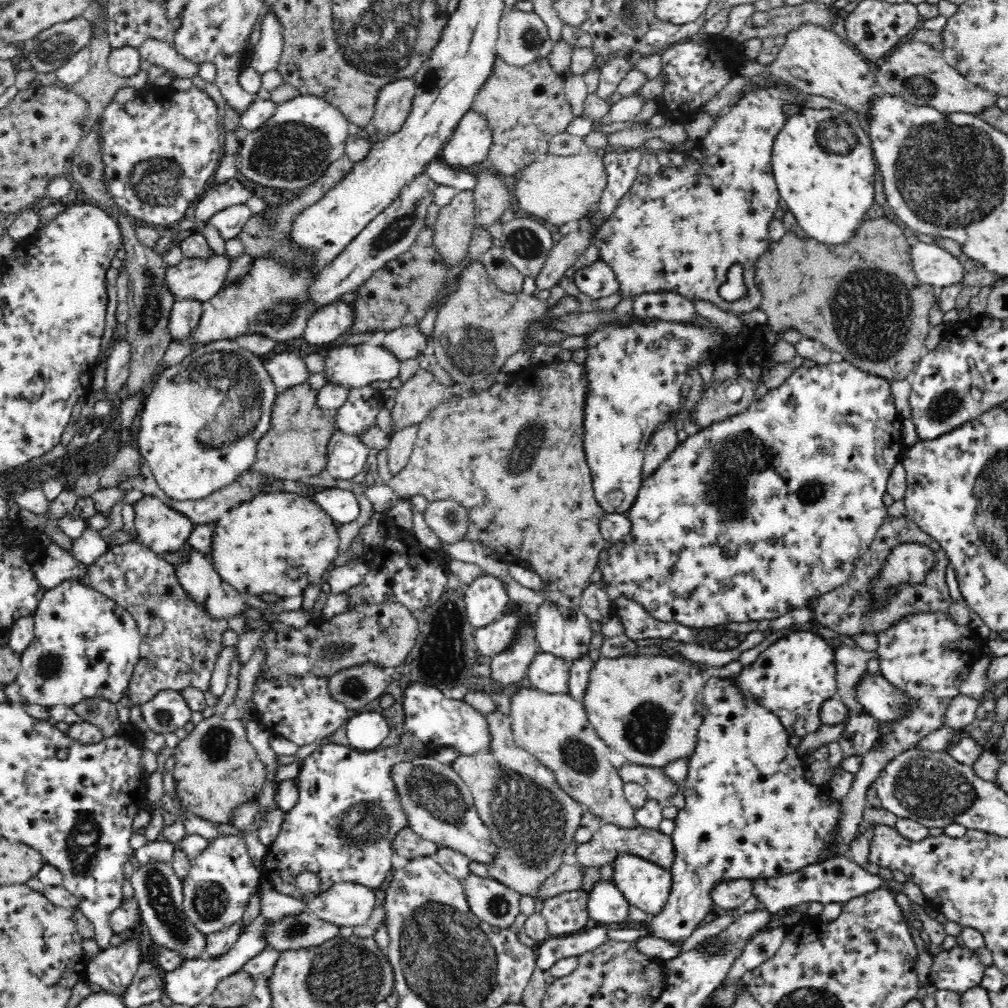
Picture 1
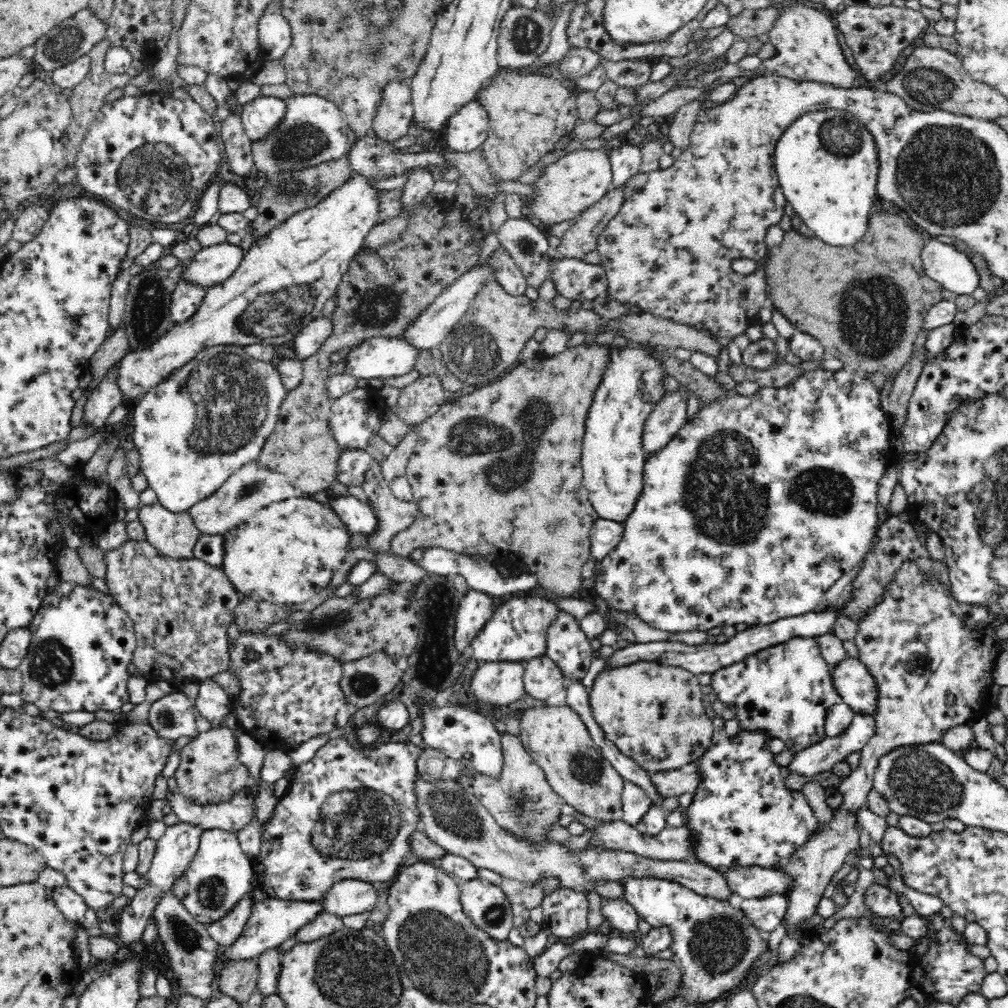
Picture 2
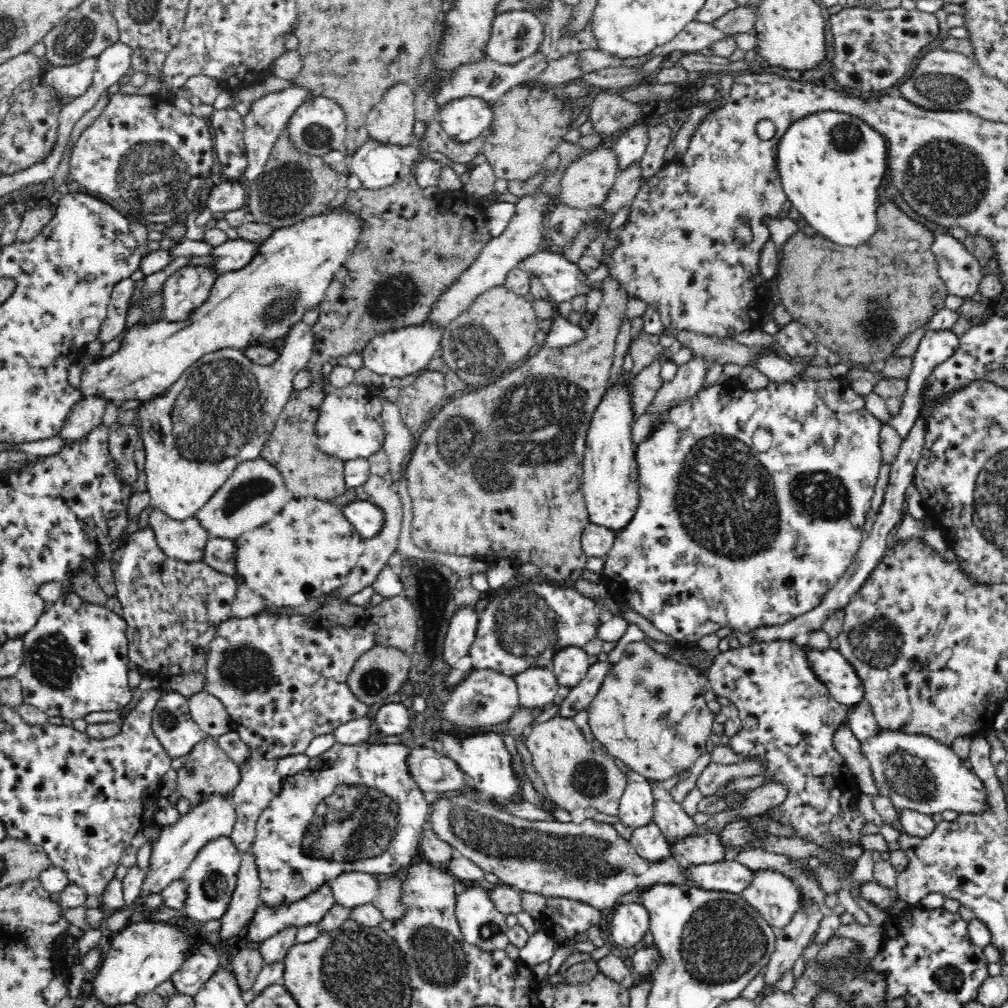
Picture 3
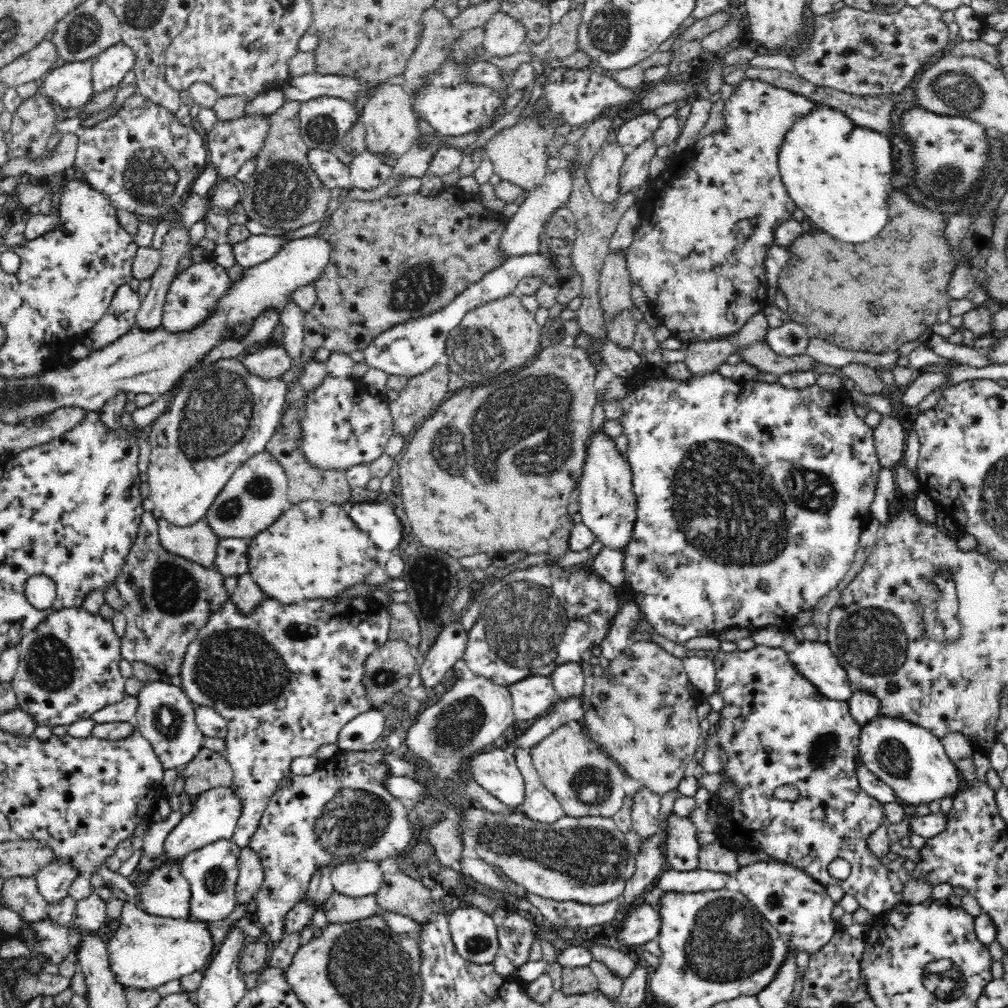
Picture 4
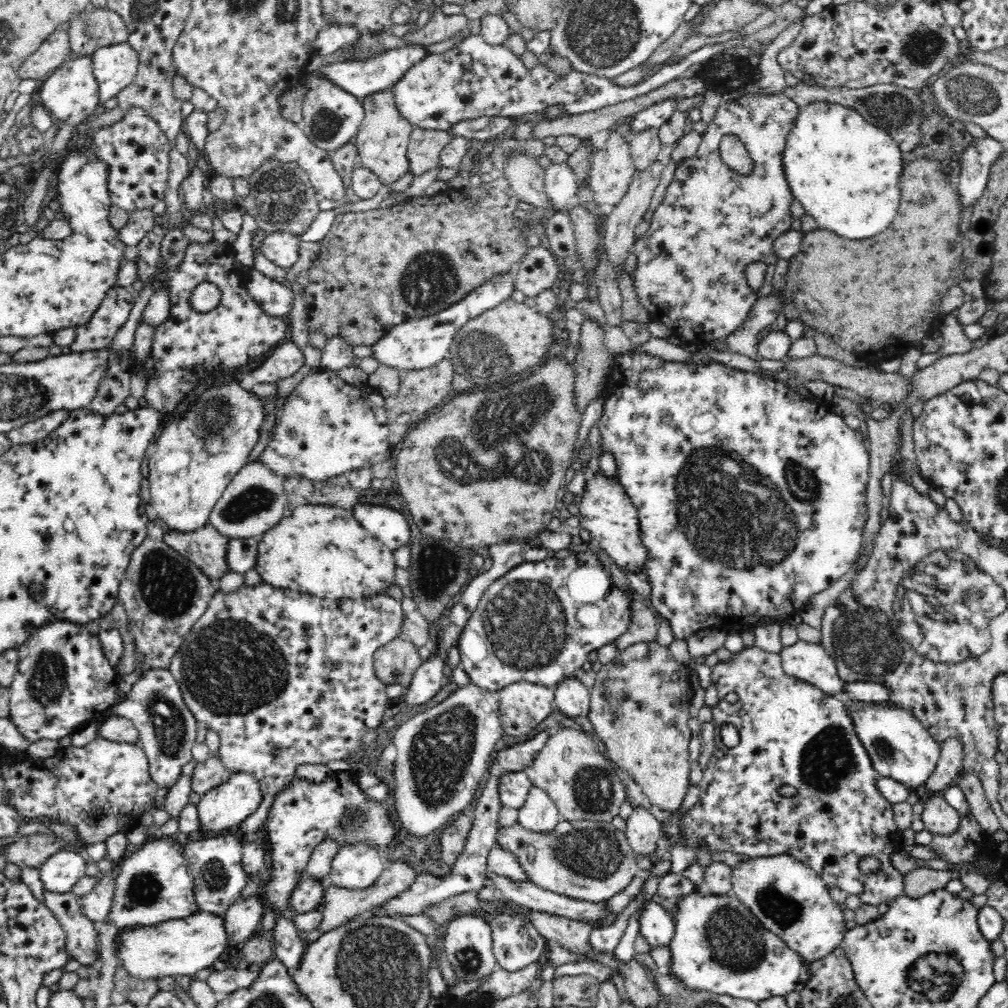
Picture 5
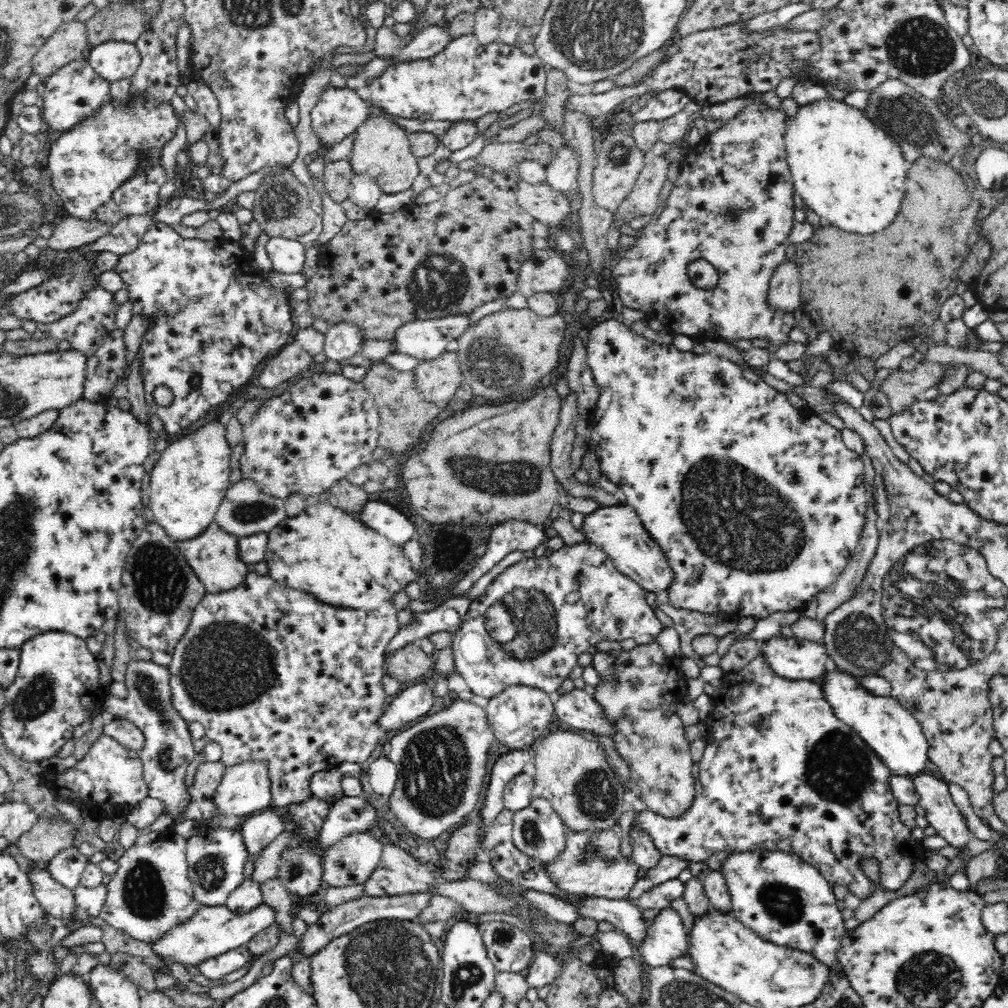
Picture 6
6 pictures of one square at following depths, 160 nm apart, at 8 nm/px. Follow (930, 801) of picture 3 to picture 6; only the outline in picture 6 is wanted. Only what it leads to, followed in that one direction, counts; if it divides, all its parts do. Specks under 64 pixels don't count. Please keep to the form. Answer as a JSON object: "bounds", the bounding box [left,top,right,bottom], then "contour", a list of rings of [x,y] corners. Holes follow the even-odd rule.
{"bounds":[820,668,928,778],"contour":[[[837,668],[824,670],[820,687],[836,718],[850,725],[890,770],[911,778],[926,771],[928,741],[914,715],[895,698],[877,697],[862,686],[858,677]]]}

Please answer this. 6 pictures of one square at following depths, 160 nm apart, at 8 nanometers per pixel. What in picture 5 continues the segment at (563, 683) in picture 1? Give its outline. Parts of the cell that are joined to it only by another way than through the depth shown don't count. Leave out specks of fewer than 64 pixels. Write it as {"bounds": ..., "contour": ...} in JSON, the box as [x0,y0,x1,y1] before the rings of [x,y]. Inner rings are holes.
{"bounds":[497,681,556,736],"contour":[[[528,681],[506,685],[497,693],[500,725],[508,736],[530,735],[556,709],[555,690]]]}

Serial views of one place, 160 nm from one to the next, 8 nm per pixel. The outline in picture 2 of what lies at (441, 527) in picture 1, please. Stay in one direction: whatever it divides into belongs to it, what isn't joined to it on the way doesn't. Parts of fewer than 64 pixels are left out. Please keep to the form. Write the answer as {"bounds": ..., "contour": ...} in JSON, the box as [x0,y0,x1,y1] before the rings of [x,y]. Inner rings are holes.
{"bounds":[361,464,418,554],"contour":[[[374,464],[361,484],[368,504],[377,514],[377,528],[374,534],[365,538],[363,544],[372,554],[390,551],[392,538],[418,518],[418,505],[413,500],[402,501],[392,495],[391,482],[383,478],[380,470],[381,466]]]}

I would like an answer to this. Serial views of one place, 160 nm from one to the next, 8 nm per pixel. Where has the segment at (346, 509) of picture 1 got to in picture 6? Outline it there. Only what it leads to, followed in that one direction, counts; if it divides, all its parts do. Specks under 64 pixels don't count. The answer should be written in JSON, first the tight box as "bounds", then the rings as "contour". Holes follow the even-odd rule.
{"bounds":[360,501,416,546],"contour":[[[368,501],[365,506],[366,508],[360,512],[360,518],[368,528],[374,528],[376,532],[380,532],[400,546],[416,538],[414,524],[390,503]]]}

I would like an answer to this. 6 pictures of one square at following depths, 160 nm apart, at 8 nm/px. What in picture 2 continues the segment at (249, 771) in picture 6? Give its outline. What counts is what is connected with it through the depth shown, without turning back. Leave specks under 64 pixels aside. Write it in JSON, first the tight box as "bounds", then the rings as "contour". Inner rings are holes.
{"bounds":[117,822,205,950],"contour":[[[179,822],[174,826],[168,826],[164,835],[156,841],[155,854],[147,874],[144,876],[145,884],[141,890],[137,890],[136,895],[128,900],[125,907],[120,908],[117,915],[117,928],[119,929],[118,941],[123,946],[123,950],[135,948],[138,942],[141,942],[142,934],[146,930],[146,922],[152,916],[158,901],[174,886],[174,882],[178,878],[182,878],[186,874],[188,865],[196,857],[200,838],[205,830],[202,827],[196,827],[188,822]]]}

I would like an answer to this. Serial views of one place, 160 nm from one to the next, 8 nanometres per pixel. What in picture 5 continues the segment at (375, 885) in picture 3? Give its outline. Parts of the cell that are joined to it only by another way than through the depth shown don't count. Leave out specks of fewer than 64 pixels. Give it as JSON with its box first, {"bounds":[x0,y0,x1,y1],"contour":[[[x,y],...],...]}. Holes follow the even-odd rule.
{"bounds":[327,840,384,889],"contour":[[[360,840],[342,845],[331,865],[327,882],[348,889],[368,888],[384,870],[376,847]]]}

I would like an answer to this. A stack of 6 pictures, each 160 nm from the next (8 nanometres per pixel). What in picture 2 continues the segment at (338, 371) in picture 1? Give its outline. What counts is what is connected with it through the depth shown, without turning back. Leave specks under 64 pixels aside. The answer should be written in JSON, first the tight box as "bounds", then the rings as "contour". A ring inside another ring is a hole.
{"bounds":[343,336,420,379],"contour":[[[376,336],[362,341],[354,350],[343,354],[344,362],[348,364],[348,372],[358,379],[385,379],[400,377],[415,368],[420,356],[420,349],[410,345],[403,337]]]}

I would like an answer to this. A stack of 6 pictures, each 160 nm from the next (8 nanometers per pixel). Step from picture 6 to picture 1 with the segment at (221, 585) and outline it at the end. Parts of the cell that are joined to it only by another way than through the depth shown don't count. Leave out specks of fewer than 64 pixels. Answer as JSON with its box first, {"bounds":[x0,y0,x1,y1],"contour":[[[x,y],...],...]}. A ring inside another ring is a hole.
{"bounds":[133,495,195,553],"contour":[[[144,495],[133,504],[136,538],[155,553],[180,550],[195,524],[155,496]]]}

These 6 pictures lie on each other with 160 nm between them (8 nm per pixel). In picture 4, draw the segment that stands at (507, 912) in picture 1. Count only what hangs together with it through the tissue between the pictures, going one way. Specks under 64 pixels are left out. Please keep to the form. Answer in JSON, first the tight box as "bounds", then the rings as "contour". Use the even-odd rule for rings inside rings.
{"bounds":[448,907,499,964],"contour":[[[459,907],[448,915],[456,953],[467,964],[492,964],[499,949],[494,917],[476,907]]]}

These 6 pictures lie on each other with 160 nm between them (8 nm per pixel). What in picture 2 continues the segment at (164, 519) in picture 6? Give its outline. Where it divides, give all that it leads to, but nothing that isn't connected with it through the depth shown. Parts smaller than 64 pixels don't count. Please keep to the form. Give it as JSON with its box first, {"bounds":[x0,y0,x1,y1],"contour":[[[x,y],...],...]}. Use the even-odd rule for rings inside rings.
{"bounds":[132,316,332,513],"contour":[[[320,316],[309,322],[300,334],[293,339],[295,358],[292,360],[304,362],[304,360],[313,357],[331,333],[332,321],[330,321],[330,318]],[[222,345],[207,347],[205,350],[202,350],[202,352],[198,353],[198,356],[189,364],[186,364],[184,368],[180,368],[178,372],[174,372],[172,378],[168,378],[166,382],[162,382],[162,384],[156,385],[154,389],[150,389],[150,393],[146,394],[146,396],[135,403],[136,408],[134,408],[134,430],[132,432],[132,438],[135,447],[140,453],[141,472],[148,480],[150,488],[154,490],[158,504],[174,513],[186,512],[197,502],[214,494],[218,488],[226,483],[226,480],[228,480],[230,476],[236,473],[238,468],[241,468],[244,464],[256,461],[259,454],[262,452],[266,439],[273,433],[278,420],[279,409],[289,392],[290,391],[282,382],[280,373],[278,373],[278,367],[274,368],[269,363],[251,358],[244,347]]]}

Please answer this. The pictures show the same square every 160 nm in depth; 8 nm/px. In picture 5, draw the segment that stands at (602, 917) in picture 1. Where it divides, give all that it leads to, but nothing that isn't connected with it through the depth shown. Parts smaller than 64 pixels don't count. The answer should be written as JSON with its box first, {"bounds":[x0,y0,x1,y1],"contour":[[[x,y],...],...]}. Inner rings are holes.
{"bounds":[639,900,675,950],"contour":[[[652,900],[641,912],[639,933],[652,950],[669,947],[675,933],[674,917],[660,903]]]}

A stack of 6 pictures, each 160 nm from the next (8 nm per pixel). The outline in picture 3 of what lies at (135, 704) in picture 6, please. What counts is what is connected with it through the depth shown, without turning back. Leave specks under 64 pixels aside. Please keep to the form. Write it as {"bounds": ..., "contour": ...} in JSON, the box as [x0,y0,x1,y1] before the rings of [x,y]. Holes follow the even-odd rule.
{"bounds":[152,692,205,759],"contour":[[[162,692],[152,713],[152,733],[171,759],[184,759],[205,734],[189,711],[189,698],[178,692]]]}

